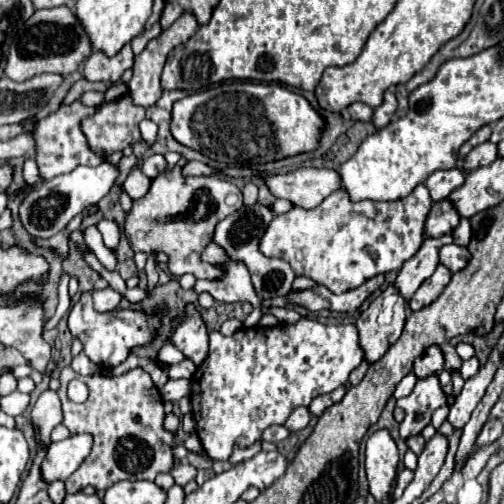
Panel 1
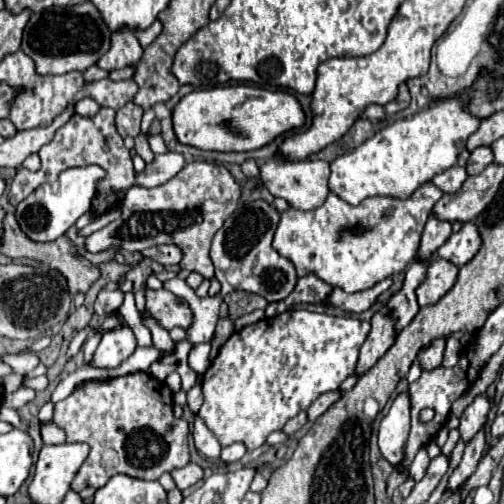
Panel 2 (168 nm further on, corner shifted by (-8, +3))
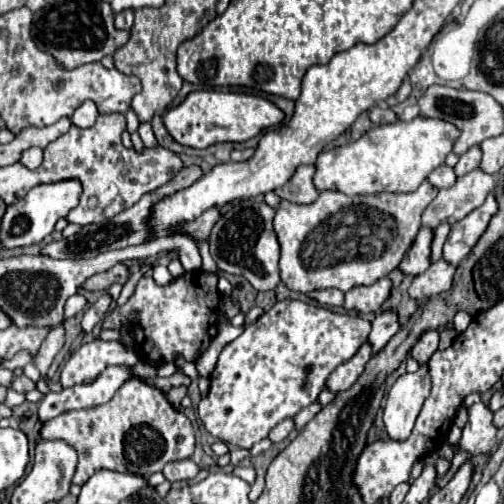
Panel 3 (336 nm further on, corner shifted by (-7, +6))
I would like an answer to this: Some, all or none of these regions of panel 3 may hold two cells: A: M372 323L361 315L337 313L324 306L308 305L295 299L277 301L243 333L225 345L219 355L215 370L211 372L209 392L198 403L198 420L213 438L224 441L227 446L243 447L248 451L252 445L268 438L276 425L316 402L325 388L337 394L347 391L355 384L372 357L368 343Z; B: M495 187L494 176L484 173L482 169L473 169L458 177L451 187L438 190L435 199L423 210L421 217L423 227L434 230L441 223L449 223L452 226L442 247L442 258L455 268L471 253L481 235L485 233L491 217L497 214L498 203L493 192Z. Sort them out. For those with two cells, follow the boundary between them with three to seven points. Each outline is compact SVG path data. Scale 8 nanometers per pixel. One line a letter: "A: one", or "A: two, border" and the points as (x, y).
A: two, border (367, 342), (326, 377), (326, 387)
B: two, border (492, 192), (481, 204), (451, 225)

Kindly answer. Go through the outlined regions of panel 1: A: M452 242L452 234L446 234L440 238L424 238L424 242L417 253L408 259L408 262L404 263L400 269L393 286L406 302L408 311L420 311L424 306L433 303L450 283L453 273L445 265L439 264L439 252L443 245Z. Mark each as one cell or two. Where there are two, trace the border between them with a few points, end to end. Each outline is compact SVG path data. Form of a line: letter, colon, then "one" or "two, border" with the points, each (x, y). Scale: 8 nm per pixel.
A: two, border (438, 263), (431, 275), (411, 295), (408, 306)

